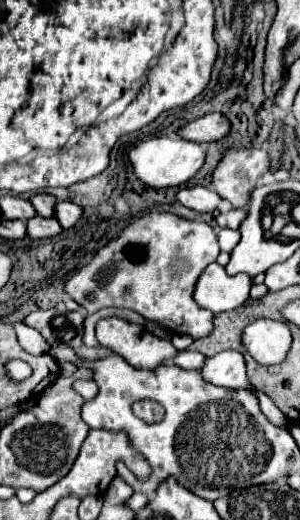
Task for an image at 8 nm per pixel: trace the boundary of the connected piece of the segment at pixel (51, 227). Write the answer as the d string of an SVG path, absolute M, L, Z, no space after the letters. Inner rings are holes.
M34 216L30 218L30 222L26 222L26 234L32 240L42 240L42 238L52 238L58 236L62 232L62 226L58 224L56 218L42 218L42 216Z

